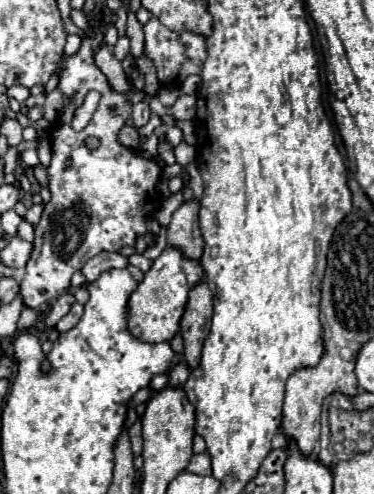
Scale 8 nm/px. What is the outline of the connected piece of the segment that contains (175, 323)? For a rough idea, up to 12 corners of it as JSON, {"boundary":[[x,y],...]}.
{"boundary":[[168,247],[128,299],[128,331],[146,343],[180,329],[198,261]]}

